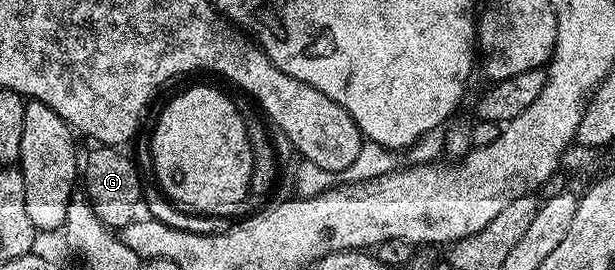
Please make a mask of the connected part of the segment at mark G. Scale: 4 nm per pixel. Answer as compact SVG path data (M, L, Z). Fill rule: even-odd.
M98 145L93 148L95 151L85 152L84 166L80 175L86 179L85 198L94 206L94 211L104 221L106 227L121 229L139 223L150 218L150 210L144 201L144 189L142 178L138 176L138 164L134 162L125 150L118 147L107 147Z

